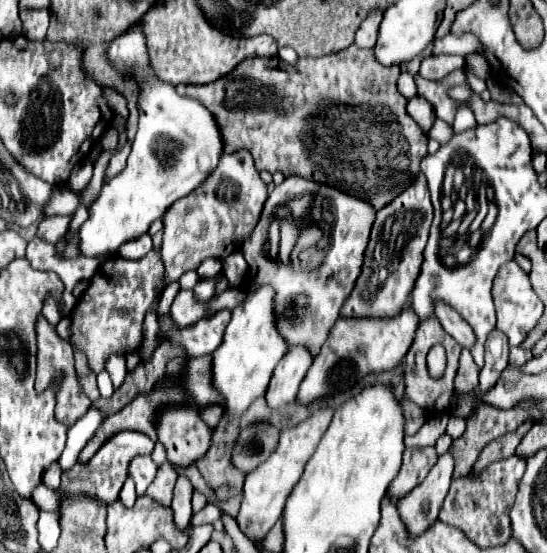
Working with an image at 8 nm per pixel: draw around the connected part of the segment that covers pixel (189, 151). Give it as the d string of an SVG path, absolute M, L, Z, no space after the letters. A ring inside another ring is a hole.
M137 20L109 42L107 60L113 66L123 66L125 74L131 76L139 88L139 130L127 158L127 166L113 180L103 184L99 198L89 206L89 218L77 232L79 256L89 258L115 254L121 244L147 234L149 226L163 218L175 200L187 196L205 180L205 176L209 176L211 170L215 170L223 150L211 112L193 98L181 98L173 84L157 80L149 60L143 20ZM171 142L177 144L173 154Z

